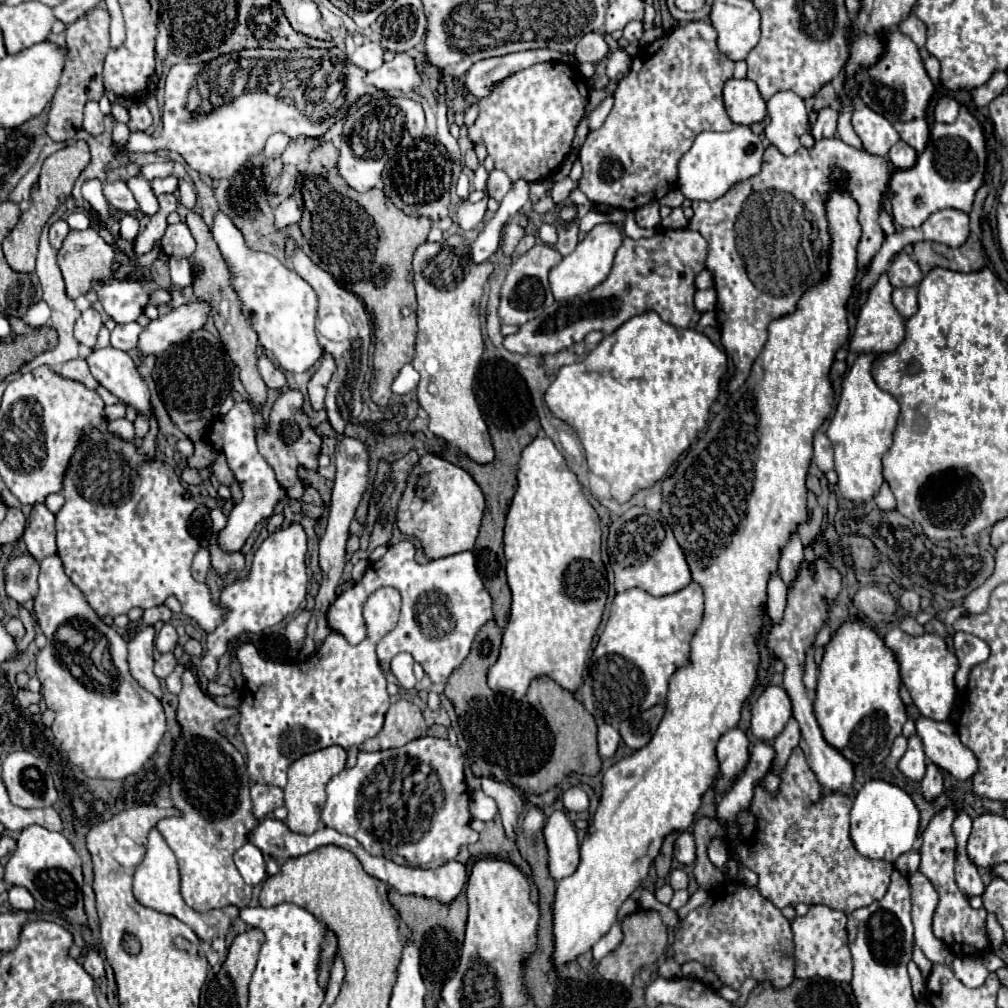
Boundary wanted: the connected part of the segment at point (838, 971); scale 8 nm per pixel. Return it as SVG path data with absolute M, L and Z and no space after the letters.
M814 905L804 917L792 921L794 931L794 957L796 957L796 977L822 977L836 983L850 983L852 979L852 955L848 949L846 915L842 911L828 909L824 905Z

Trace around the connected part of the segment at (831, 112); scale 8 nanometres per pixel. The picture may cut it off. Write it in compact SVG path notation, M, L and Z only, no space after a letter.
M830 107L822 109L822 111L818 113L816 123L814 123L812 129L810 129L812 137L814 137L816 141L820 141L820 139L824 139L824 137L834 137L834 135L836 135L836 121L838 121L838 111L836 111L836 109L830 109Z

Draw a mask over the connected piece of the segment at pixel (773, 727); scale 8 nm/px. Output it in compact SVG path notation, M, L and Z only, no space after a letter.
M766 687L764 693L752 705L750 731L760 741L774 741L792 717L792 703L782 687Z

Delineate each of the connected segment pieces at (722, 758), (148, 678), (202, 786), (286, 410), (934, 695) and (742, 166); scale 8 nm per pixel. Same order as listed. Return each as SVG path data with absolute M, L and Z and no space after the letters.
M740 727L726 731L716 747L718 761L720 761L720 777L716 781L716 791L726 791L734 777L744 769L746 761L750 759L750 741Z
M154 627L140 629L128 641L128 665L130 665L132 677L140 683L140 687L144 687L146 691L150 691L160 699L162 697L160 681L152 673L152 667L154 667L152 651L154 651Z
M184 671L182 675L182 691L178 695L178 707L176 707L176 721L180 725L180 739L176 739L172 747L172 759L170 759L170 797L174 803L174 809L180 811L176 817L168 817L158 821L156 829L166 839L168 847L174 851L178 859L180 869L180 893L188 907L194 911L210 911L210 909L222 909L226 905L246 907L252 897L252 887L244 883L240 873L236 871L236 865L232 861L232 855L236 849L242 847L242 843L248 841L248 835L252 833L254 825L258 823L252 815L252 799L250 799L250 787L254 785L246 771L246 761L240 755L240 751L216 731L218 721L234 715L236 711L228 707L220 707L202 693L200 685L196 683L192 671Z
M284 389L272 407L266 429L258 433L258 451L274 467L278 481L282 483L288 497L292 499L300 499L306 489L298 477L298 469L300 467L318 469L318 455L320 455L320 443L322 443L322 439L310 427L308 417L298 417L300 409L302 409L302 393L294 389Z
M892 627L884 635L884 645L894 651L898 667L900 667L900 679L908 687L910 697L918 711L924 717L932 717L936 721L946 721L950 717L954 699L956 699L956 683L954 683L954 673L958 671L958 659L948 651L948 645L942 637L938 635L922 635L922 637L912 637L898 627Z
M734 125L732 131L724 133L700 133L692 147L678 161L678 189L690 201L716 201L732 185L760 173L762 153L762 139L754 135L746 125Z

